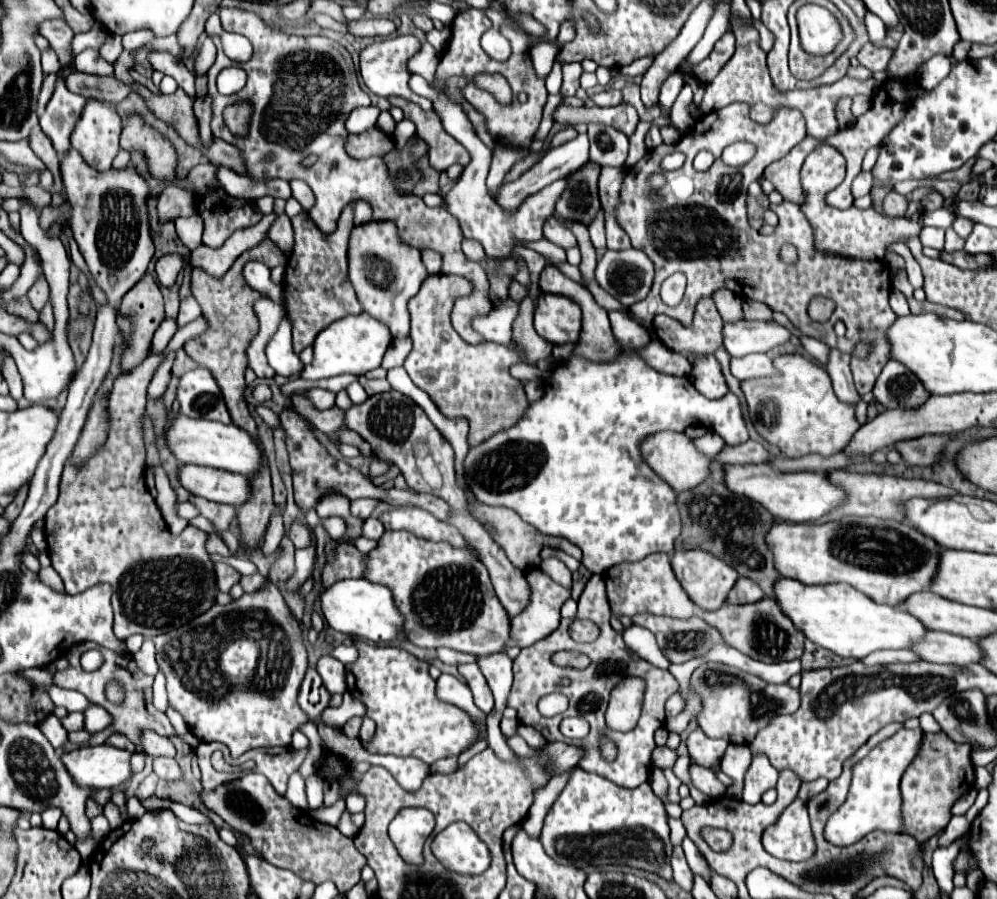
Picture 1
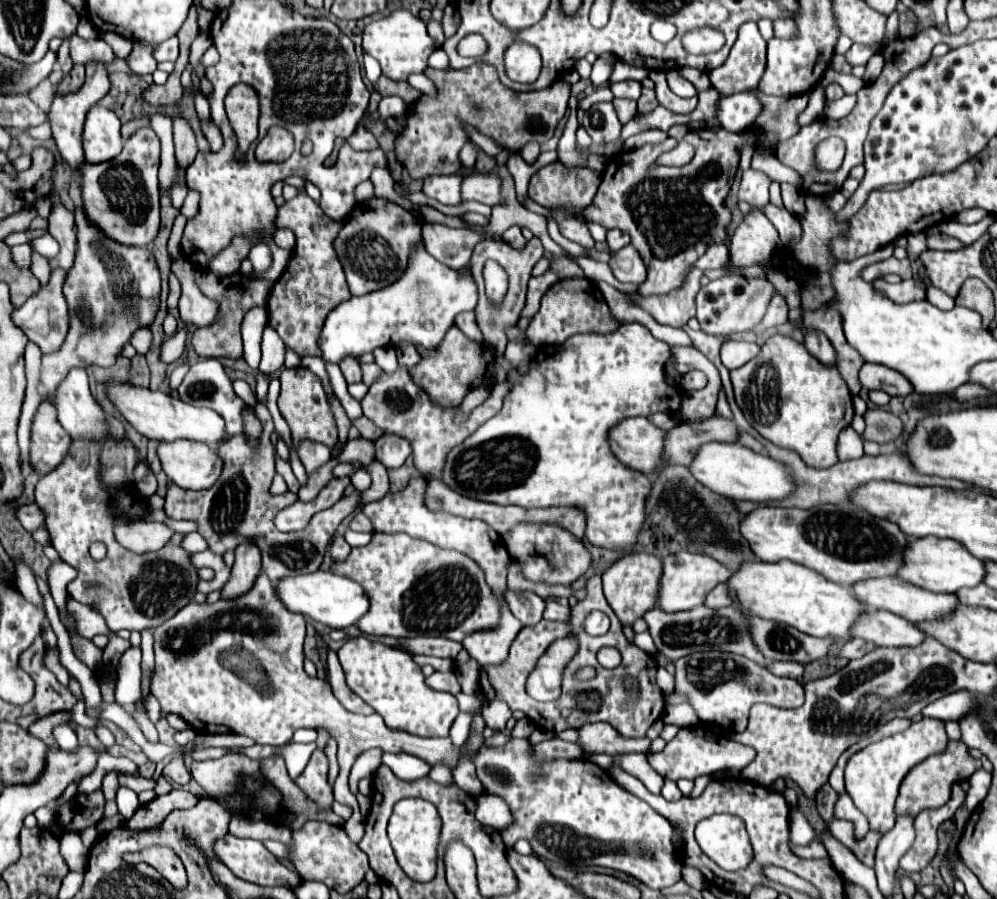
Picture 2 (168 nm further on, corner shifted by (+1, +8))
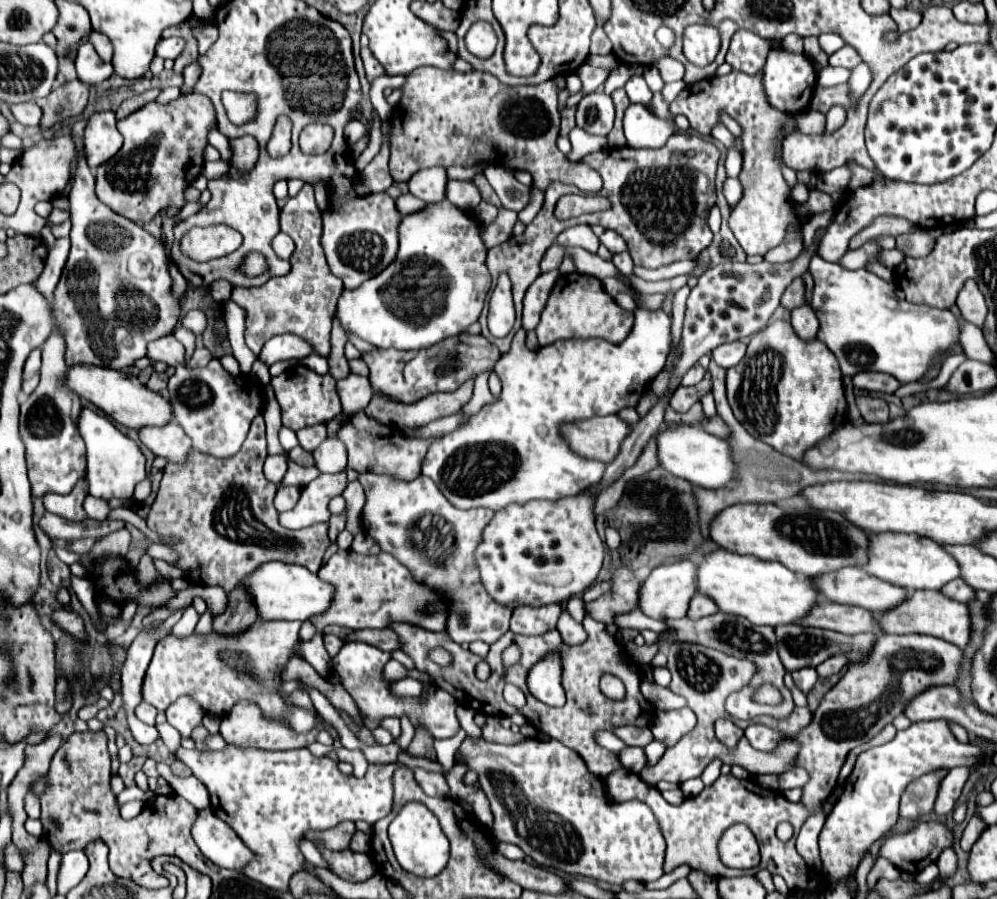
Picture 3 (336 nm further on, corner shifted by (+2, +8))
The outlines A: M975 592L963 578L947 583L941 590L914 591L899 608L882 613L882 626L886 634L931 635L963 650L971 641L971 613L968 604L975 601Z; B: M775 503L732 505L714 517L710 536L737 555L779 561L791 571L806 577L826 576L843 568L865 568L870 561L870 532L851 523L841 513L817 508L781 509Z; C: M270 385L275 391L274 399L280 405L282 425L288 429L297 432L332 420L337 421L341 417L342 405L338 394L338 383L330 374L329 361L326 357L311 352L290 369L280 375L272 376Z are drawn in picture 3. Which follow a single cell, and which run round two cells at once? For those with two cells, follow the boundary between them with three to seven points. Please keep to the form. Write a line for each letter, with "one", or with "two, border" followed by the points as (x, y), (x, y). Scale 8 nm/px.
A: two, border (939, 591), (946, 596), (967, 604)
B: one
C: two, border (299, 363), (312, 368), (316, 372), (329, 374)

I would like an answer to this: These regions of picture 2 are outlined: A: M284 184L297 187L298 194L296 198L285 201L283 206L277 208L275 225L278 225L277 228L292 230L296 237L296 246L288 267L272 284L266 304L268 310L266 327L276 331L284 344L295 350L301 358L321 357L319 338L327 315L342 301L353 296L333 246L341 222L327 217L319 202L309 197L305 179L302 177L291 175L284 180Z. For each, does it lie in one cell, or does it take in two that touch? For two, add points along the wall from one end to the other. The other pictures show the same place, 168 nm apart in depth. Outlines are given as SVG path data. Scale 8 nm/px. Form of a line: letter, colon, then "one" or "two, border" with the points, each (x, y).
A: one

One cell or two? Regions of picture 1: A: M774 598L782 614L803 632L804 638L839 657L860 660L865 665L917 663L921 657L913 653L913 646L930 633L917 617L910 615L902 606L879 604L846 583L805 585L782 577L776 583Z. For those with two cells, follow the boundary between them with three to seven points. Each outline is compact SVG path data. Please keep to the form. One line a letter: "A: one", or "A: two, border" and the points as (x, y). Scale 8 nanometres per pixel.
A: two, border (911, 650), (877, 650), (859, 659)

